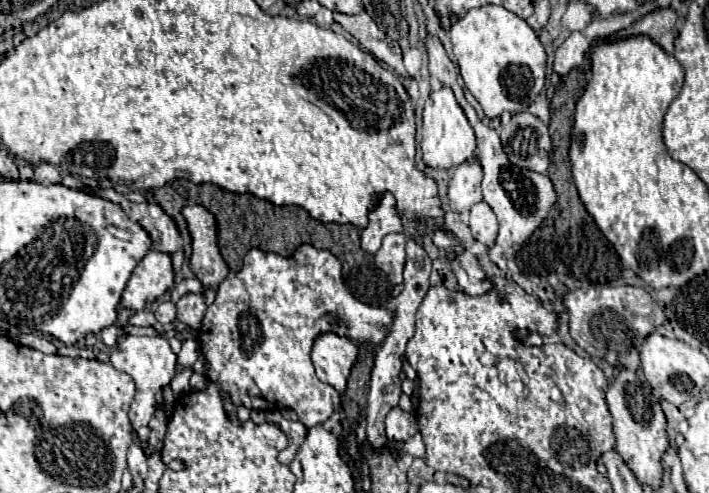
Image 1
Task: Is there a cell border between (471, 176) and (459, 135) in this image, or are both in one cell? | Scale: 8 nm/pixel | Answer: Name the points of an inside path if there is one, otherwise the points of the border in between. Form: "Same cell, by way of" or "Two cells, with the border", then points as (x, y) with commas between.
Two cells, with the border (451, 171), (455, 167), (458, 167), (459, 165), (467, 163), (467, 161), (476, 158)

